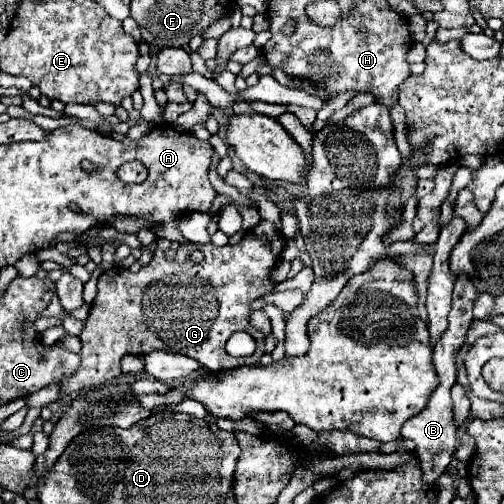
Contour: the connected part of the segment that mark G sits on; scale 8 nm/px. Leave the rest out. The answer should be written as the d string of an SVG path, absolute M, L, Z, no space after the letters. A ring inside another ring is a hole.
M262 219L256 227L252 227L248 233L244 233L240 243L236 243L236 245L218 247L214 243L206 243L206 245L182 243L176 259L166 261L164 251L168 249L168 239L158 239L152 261L143 266L138 273L132 273L124 267L112 267L112 269L104 271L98 279L98 295L96 295L96 299L90 307L90 315L84 321L84 329L80 333L82 365L70 379L62 381L60 387L64 389L64 393L74 393L74 391L80 391L84 387L104 383L104 381L120 375L120 363L118 361L124 355L142 355L142 353L150 353L150 351L158 351L158 349L182 353L186 357L202 363L208 371L234 369L234 367L240 367L240 365L258 363L260 357L264 355L266 337L264 337L262 331L258 331L250 323L250 313L252 313L250 303L276 289L276 283L272 281L270 273L278 265L282 251L284 251L284 245L286 245L286 241L284 241L282 233L278 231L278 227L274 223ZM194 249L204 251L204 262L192 263L192 261L188 261L186 253L194 251ZM236 331L246 331L258 341L254 355L250 355L250 357L230 357L226 353L224 345L226 345L228 337Z

